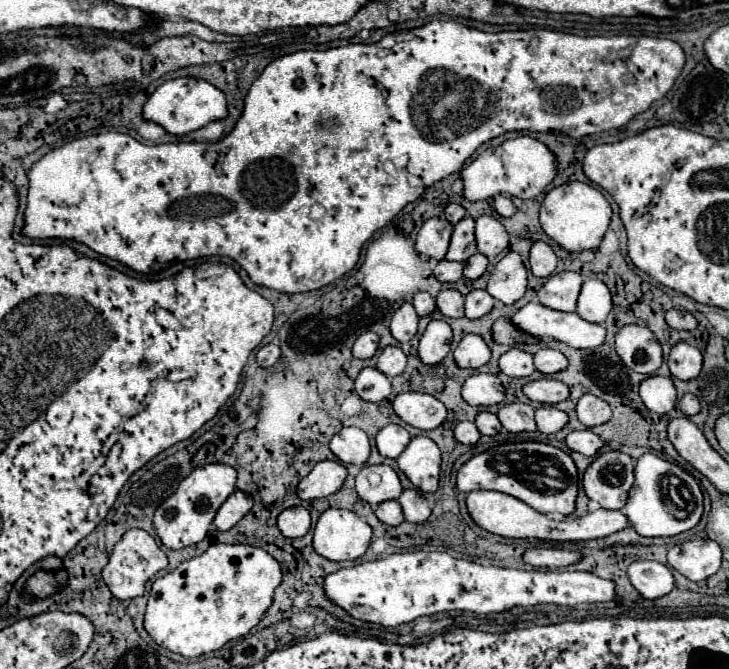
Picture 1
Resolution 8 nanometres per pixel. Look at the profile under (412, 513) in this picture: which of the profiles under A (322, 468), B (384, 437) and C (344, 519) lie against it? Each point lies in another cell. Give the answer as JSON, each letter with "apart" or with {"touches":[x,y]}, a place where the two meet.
{"A":"apart","B":"apart","C":"apart"}

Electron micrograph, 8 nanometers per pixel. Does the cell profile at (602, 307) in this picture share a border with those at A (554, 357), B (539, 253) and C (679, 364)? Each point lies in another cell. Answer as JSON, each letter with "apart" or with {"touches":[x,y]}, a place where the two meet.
{"A":"apart","B":"apart","C":"apart"}

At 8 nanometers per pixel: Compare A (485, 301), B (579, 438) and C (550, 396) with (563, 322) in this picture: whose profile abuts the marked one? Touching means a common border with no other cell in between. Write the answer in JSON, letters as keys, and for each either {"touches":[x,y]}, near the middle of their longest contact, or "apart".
{"A":"apart","B":"apart","C":"apart"}

